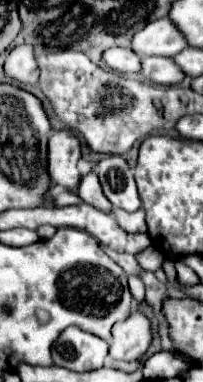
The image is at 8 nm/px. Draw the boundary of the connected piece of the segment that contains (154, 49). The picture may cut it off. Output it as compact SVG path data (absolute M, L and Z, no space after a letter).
M168 18L150 22L144 30L136 32L130 48L140 56L174 56L186 48L186 40Z

